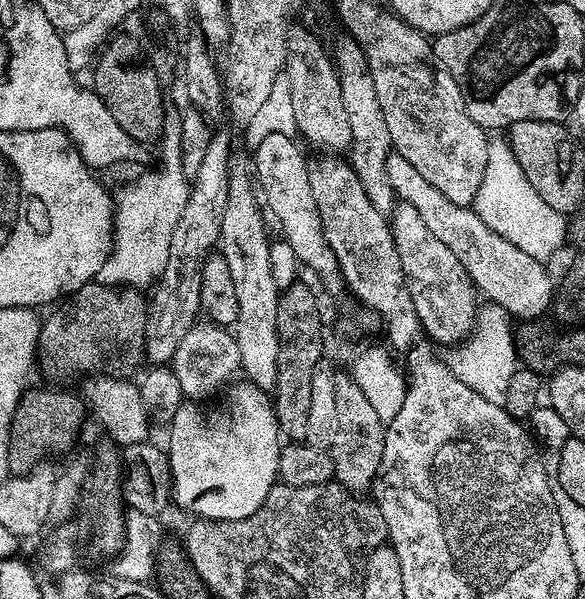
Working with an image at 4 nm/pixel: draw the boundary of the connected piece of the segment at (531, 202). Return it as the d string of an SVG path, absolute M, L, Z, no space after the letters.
M495 136L487 143L489 160L485 164L485 176L481 188L477 190L473 208L497 236L505 236L509 244L517 244L521 252L529 252L529 256L540 260L548 260L563 246L567 238L568 215L557 212L557 208L549 208L545 200L529 184L529 176L517 164L517 156L513 156L510 141L503 136Z

